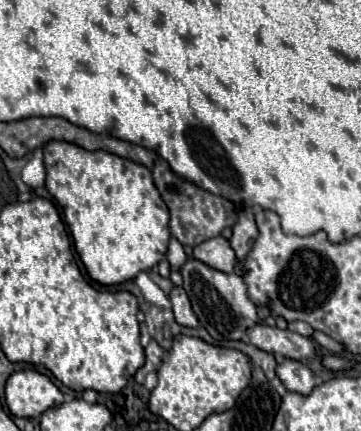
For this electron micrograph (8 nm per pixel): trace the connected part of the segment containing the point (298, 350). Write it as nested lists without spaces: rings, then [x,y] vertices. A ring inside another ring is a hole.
[[[256,324],[248,328],[246,334],[254,346],[270,354],[282,354],[292,360],[308,360],[316,356],[312,340],[290,330],[280,330],[268,324]]]

